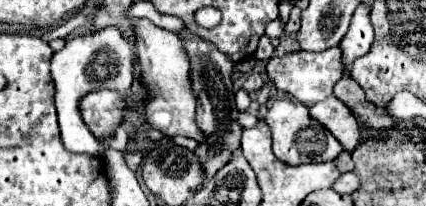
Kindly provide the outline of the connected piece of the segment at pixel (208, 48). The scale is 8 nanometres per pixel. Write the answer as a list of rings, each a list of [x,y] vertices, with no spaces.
[[[189,29],[181,31],[179,37],[183,39],[185,53],[189,55],[191,61],[189,75],[191,75],[193,95],[197,99],[197,125],[205,133],[205,141],[199,143],[199,147],[193,153],[199,157],[201,165],[205,165],[205,175],[209,179],[213,173],[217,173],[217,169],[221,169],[233,157],[233,153],[235,155],[239,153],[239,139],[243,129],[237,123],[239,111],[235,107],[233,81],[231,81],[231,71],[235,63],[229,61],[229,57],[225,57],[225,53],[221,53],[211,41],[195,37],[193,33],[189,33]]]

